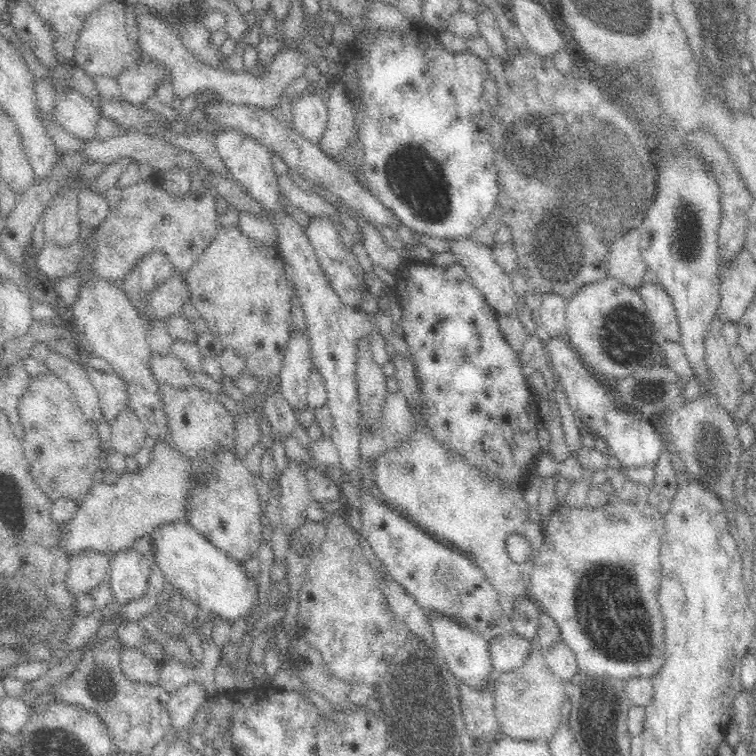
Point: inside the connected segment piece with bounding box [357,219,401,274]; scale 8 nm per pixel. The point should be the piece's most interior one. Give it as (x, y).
(379, 253)

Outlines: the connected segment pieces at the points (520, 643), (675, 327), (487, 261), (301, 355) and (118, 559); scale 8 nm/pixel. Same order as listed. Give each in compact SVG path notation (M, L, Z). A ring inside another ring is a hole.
M514 633L488 640L488 653L492 663L492 677L497 678L503 672L518 668L530 652L530 640Z
M642 282L635 290L646 304L646 314L657 336L666 338L662 341L677 343L680 328L672 301L665 289L654 282Z
M471 237L450 239L447 251L455 256L455 262L464 268L466 275L472 279L472 283L484 295L486 302L498 312L498 315L517 314L521 299L514 292L511 276L504 273L496 263L493 249L489 245L474 241Z
M299 331L292 332L290 342L286 346L284 366L279 374L280 389L295 413L308 408L308 382L313 369L311 362L311 347L309 338L303 336Z
M133 547L115 552L106 580L112 589L112 600L121 606L142 598L145 595L150 565L153 562L152 554L143 554Z

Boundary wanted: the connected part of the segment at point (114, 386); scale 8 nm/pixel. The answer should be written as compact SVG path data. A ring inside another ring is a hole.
M84 366L92 387L96 390L102 420L109 425L114 422L117 414L127 409L128 392L126 384L114 372L101 372Z

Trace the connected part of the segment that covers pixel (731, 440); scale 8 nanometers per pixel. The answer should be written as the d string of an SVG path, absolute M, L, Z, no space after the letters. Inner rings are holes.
M698 396L682 406L662 413L670 426L671 442L685 464L685 474L706 486L720 498L734 499L732 485L739 476L742 446L737 435L737 421L713 396Z

